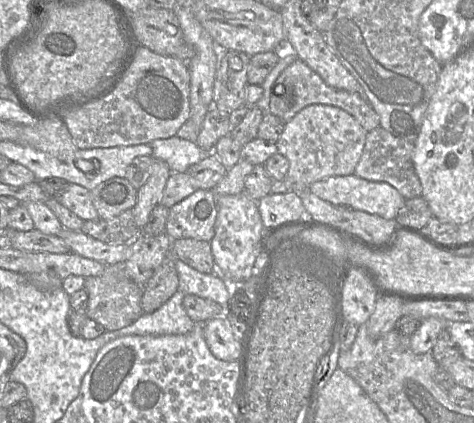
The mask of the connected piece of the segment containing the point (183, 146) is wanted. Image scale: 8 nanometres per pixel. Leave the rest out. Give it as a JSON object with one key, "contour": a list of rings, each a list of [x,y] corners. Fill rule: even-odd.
{"contour":[[[176,135],[156,139],[148,143],[152,148],[152,157],[167,163],[171,173],[187,172],[191,165],[199,163],[205,155],[193,141]]]}

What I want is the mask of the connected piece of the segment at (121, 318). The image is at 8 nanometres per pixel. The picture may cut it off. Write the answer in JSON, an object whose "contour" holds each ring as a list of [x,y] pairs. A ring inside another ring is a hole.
{"contour":[[[106,265],[106,267],[103,274],[85,278],[84,288],[88,293],[86,315],[101,324],[105,331],[115,331],[132,324],[143,314],[141,308],[143,286],[126,276],[121,270],[122,265]]]}

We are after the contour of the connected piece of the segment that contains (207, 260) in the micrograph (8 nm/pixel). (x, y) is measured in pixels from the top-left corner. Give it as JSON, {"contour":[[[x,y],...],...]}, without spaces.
{"contour":[[[179,239],[171,243],[171,252],[176,259],[204,273],[216,272],[210,242],[195,239]]]}

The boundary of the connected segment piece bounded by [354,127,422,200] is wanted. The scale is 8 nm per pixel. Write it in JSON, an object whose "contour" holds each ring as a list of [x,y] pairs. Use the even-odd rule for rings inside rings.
{"contour":[[[382,127],[367,133],[361,158],[354,175],[365,180],[390,184],[407,200],[422,195],[422,185],[413,162],[414,143],[394,136]]]}

